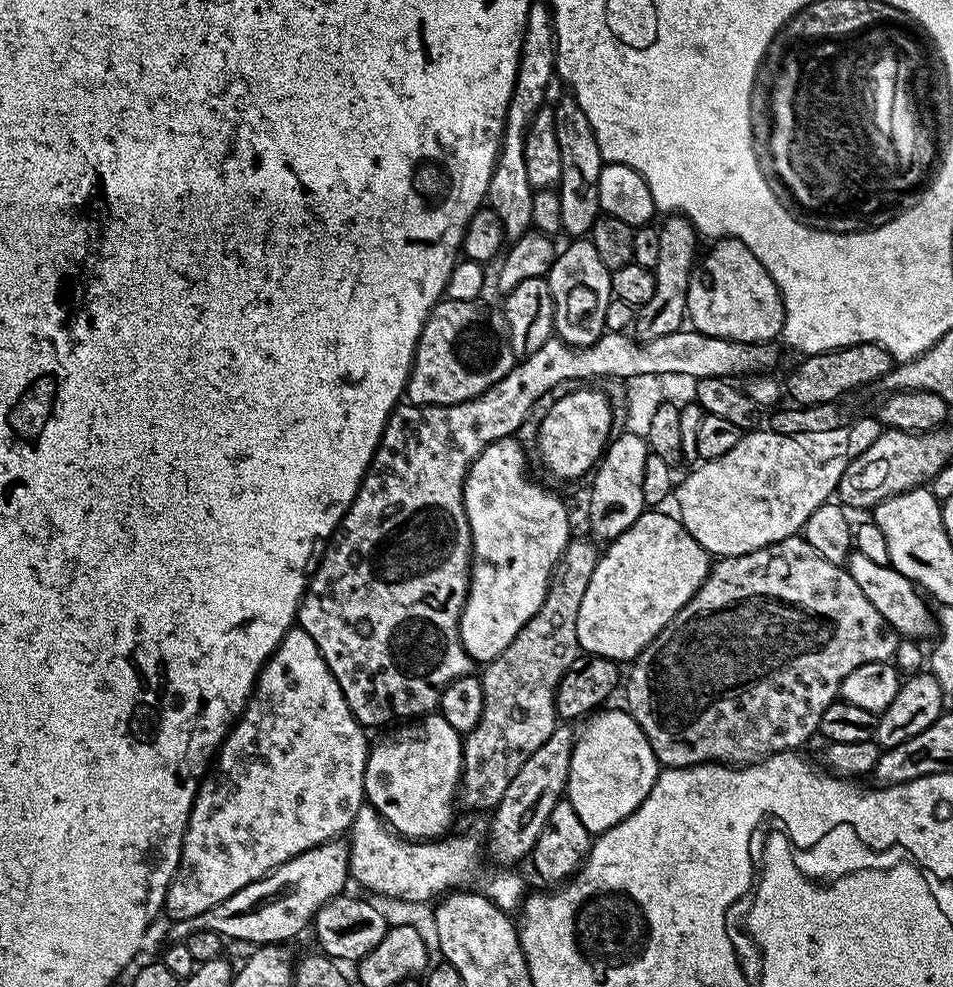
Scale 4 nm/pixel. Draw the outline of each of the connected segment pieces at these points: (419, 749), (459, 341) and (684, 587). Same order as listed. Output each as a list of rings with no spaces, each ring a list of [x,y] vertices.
[[[429,714],[416,724],[413,728],[402,728],[398,732],[394,732],[382,744],[373,743],[371,745],[368,761],[366,762],[366,770],[364,771],[364,794],[367,803],[371,804],[379,814],[381,820],[393,833],[399,834],[401,837],[407,838],[413,842],[431,842],[437,838],[443,837],[449,831],[448,827],[452,824],[452,803],[455,805],[458,800],[458,785],[460,783],[460,767],[462,766],[462,754],[464,753],[464,745],[462,743],[461,733],[454,730],[454,726],[450,726],[450,722],[446,722],[446,718],[439,714]]]
[[[442,298],[432,307],[432,313],[422,326],[422,332],[416,343],[416,353],[412,359],[412,373],[408,376],[406,400],[409,404],[457,404],[481,396],[494,382],[506,378],[516,365],[518,358],[512,352],[508,341],[508,328],[499,311],[487,308],[484,302],[471,300],[458,302]]]
[[[645,510],[626,531],[611,541],[608,548],[599,553],[594,574],[590,574],[590,586],[582,594],[582,606],[578,606],[578,642],[581,653],[601,656],[617,662],[631,662],[690,602],[690,598],[708,577],[710,555],[687,532],[675,515],[667,516],[664,510]]]

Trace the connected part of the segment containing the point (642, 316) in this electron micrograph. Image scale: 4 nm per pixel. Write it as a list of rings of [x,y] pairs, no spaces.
[[[668,214],[663,219],[664,221],[661,222],[660,228],[658,227],[658,231],[656,232],[658,254],[656,255],[656,267],[654,269],[656,274],[654,298],[650,298],[650,302],[646,302],[639,308],[638,315],[634,320],[634,332],[641,341],[662,338],[666,334],[679,332],[685,327],[688,310],[688,287],[690,286],[693,267],[698,260],[698,252],[696,256],[696,240],[698,241],[696,227],[685,216],[679,214]]]

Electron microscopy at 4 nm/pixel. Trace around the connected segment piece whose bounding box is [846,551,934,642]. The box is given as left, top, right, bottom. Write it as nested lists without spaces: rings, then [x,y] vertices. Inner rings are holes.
[[[857,551],[849,555],[846,567],[848,573],[854,578],[854,582],[862,586],[862,594],[870,598],[874,610],[878,610],[878,614],[886,618],[888,626],[901,637],[920,642],[923,641],[923,636],[930,635],[932,630],[934,632],[934,612],[928,609],[929,601],[922,595],[921,589],[913,584],[910,578],[903,576],[897,568],[888,564],[870,562],[866,554]]]

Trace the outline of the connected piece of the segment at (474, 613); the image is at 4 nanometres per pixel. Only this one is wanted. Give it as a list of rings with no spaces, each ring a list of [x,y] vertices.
[[[509,438],[486,446],[486,450],[482,450],[482,454],[478,454],[476,461],[468,467],[468,477],[464,480],[464,513],[468,519],[468,526],[472,535],[472,562],[468,573],[468,596],[464,600],[464,608],[460,611],[460,645],[464,647],[464,653],[473,662],[493,660],[503,648],[510,646],[510,642],[516,637],[518,630],[522,626],[526,626],[526,622],[530,622],[530,618],[534,618],[534,614],[538,614],[538,610],[544,605],[553,571],[570,539],[567,506],[554,493],[547,492],[542,485],[535,484],[528,477],[528,460],[524,457],[524,452],[520,449],[518,441],[519,439]]]

